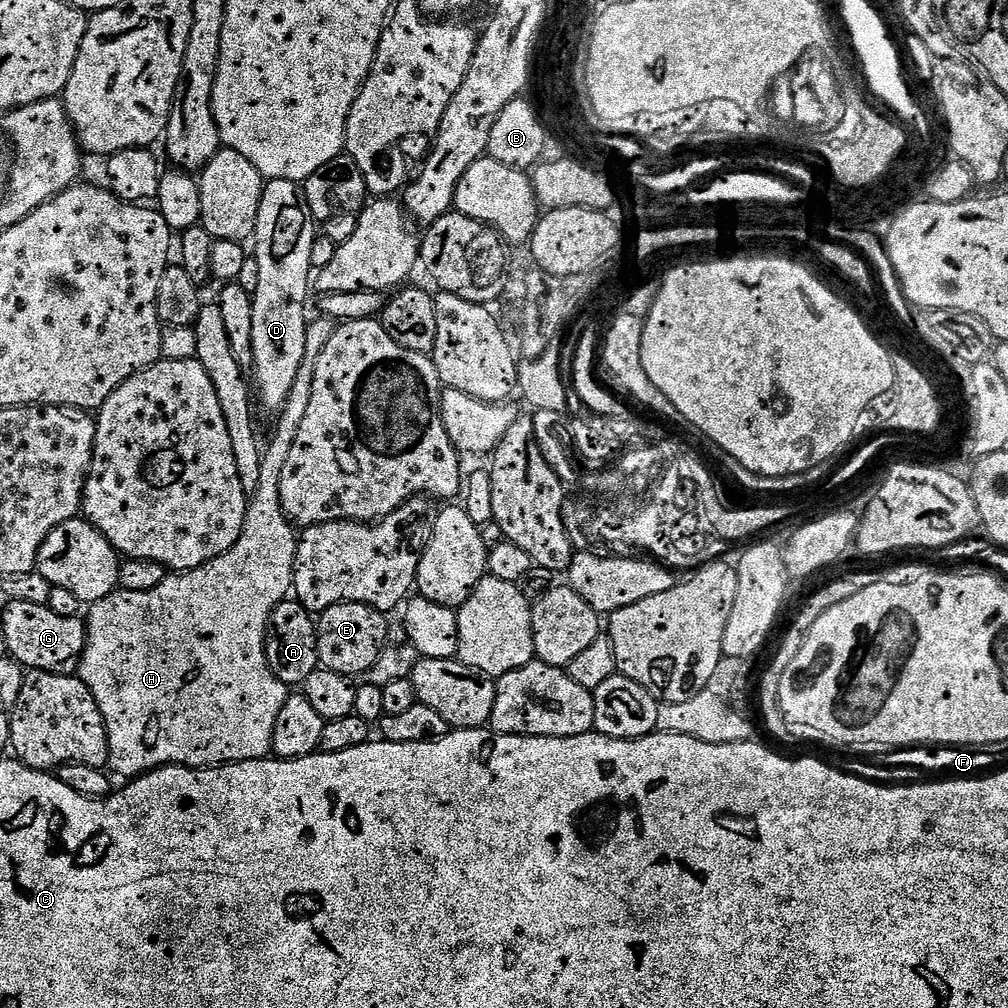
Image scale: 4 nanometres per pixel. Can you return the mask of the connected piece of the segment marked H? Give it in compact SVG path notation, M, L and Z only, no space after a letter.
M327 318L319 319L313 319L306 330L306 354L303 355L302 366L298 368L298 378L294 380L294 386L290 388L290 398L286 398L284 407L278 413L280 421L276 424L276 433L273 434L272 441L269 444L267 441L266 447L263 449L262 478L258 482L258 490L251 493L248 502L248 516L244 519L244 529L235 546L226 554L208 560L197 568L191 568L189 572L165 575L163 582L154 586L154 590L142 590L141 592L117 590L87 609L88 641L80 659L78 675L81 682L94 694L94 698L98 702L98 710L102 710L102 718L106 722L106 730L108 731L108 768L117 777L120 775L124 776L123 778L135 778L144 775L145 772L152 772L156 768L169 766L218 768L222 764L262 760L273 755L274 724L278 722L278 714L282 714L282 706L289 698L290 688L270 670L264 644L268 640L268 623L273 610L293 591L292 575L296 565L296 542L298 539L293 525L284 515L280 505L280 475L290 458L290 449L294 447L294 438L298 438L298 429L302 426L302 418L306 418L306 410L310 406L310 393L314 391L314 370L317 369L318 358L321 357L322 350L326 350L326 342L330 342L337 327L333 321Z

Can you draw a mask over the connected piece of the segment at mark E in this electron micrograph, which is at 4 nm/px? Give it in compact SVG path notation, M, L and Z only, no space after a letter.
M368 604L330 606L319 613L316 625L321 665L343 676L359 677L366 670L370 670L370 666L374 666L378 654L384 649L389 623L389 617L385 613Z

